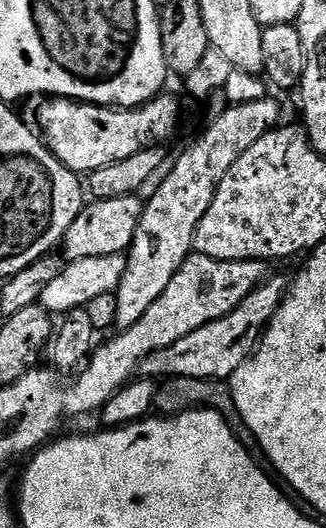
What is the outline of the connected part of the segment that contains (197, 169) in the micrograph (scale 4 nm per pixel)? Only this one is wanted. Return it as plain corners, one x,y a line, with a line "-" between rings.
272,98
248,101
246,104
230,104
207,126
206,133
175,164
173,161
169,165
168,171
161,177
162,185
151,194
150,200
148,196
145,201
140,226
136,230
136,238
126,256
126,273
117,290
117,327
119,329
131,328
136,322
140,322
140,318
144,318
148,306
152,306
152,302
156,302
156,298
160,298
160,294
164,294
164,290
167,288
168,282
172,282
176,270
180,270
180,266
192,254
194,231
196,226
200,226
200,218
204,218
204,214
208,214
208,206
212,206
212,198
216,194
224,174
228,174
228,170
232,170
234,163
245,152
252,150
252,146
256,146
256,142
260,142
260,138
264,138
264,134
279,127
281,120
278,119
281,116
282,108

